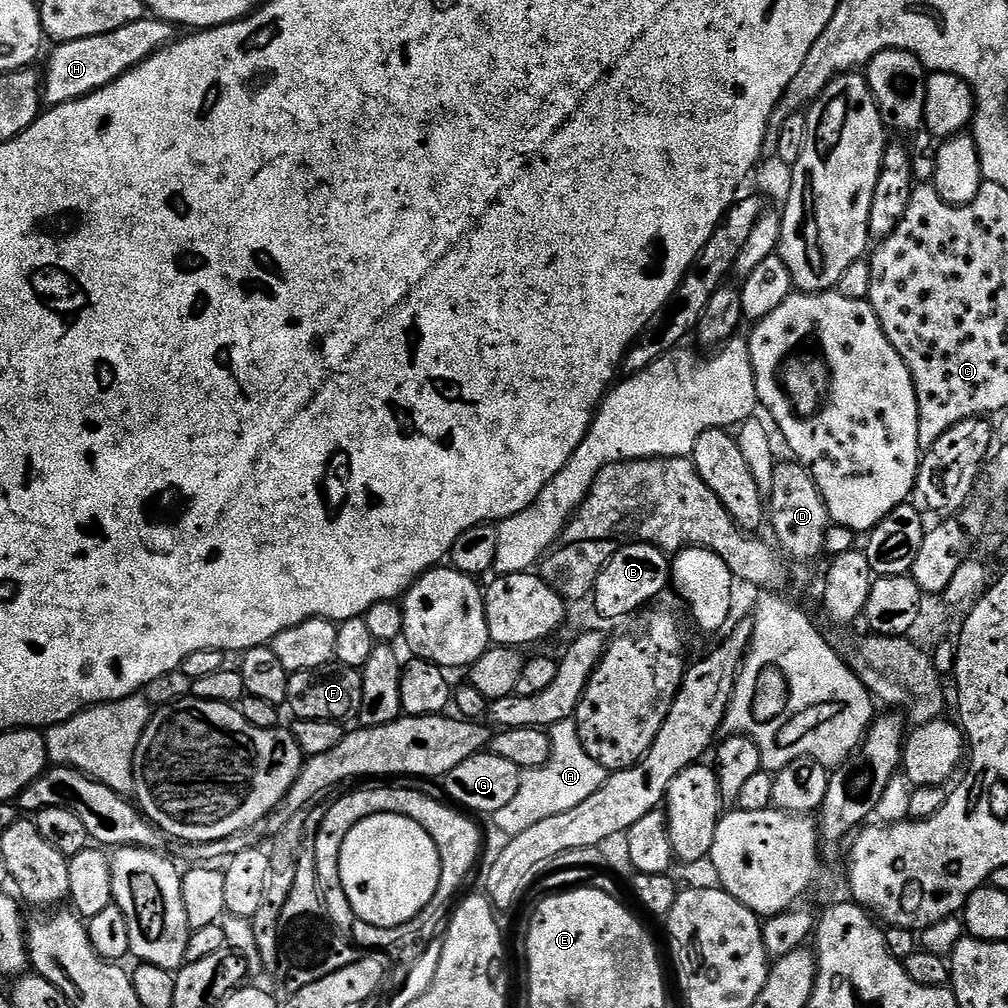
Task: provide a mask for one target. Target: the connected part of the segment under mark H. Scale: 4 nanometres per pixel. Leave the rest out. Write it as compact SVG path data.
M145 18L122 26L113 32L98 34L94 38L82 38L81 40L65 40L57 43L52 52L52 57L48 60L48 69L42 72L42 100L45 105L55 106L65 104L71 100L80 100L83 96L97 92L100 88L105 88L107 84L113 84L119 76L124 76L132 68L136 68L146 59L152 56L158 49L165 44L171 44L174 39L173 25L166 23L165 20L155 18Z

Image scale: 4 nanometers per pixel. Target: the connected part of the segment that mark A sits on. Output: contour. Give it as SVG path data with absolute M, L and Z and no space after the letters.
M575 719L563 720L548 730L549 756L539 768L523 769L520 773L518 793L514 798L492 814L495 826L505 835L514 837L532 825L554 816L574 810L578 802L586 802L594 790L598 790L608 779L610 773L603 768L586 750L580 741Z

